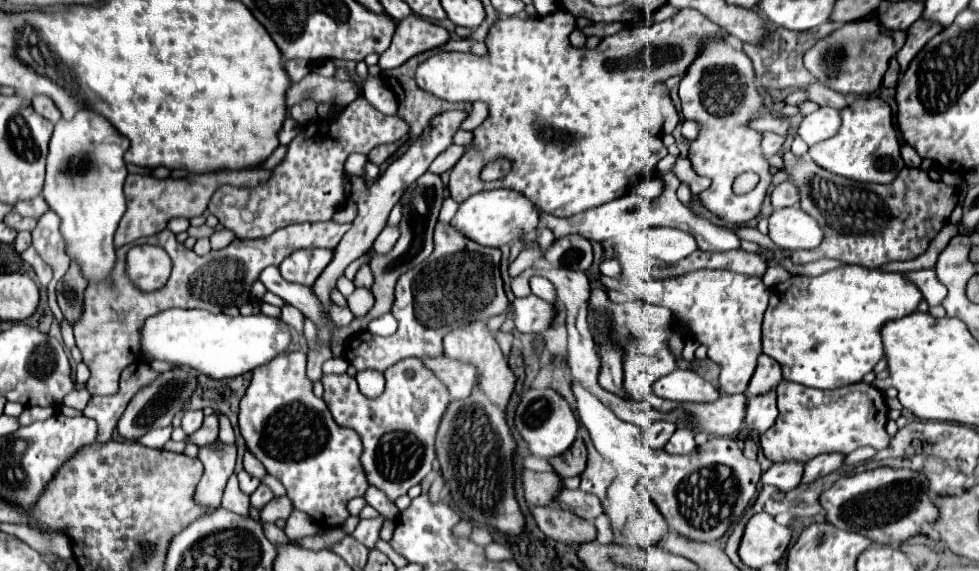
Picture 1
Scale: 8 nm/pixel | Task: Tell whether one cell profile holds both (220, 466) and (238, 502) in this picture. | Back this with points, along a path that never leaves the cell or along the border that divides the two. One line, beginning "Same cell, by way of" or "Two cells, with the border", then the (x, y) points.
Two cells, with the border (221, 506), (221, 500), (223, 499), (223, 494), (227, 482), (229, 481), (229, 478), (234, 474)

